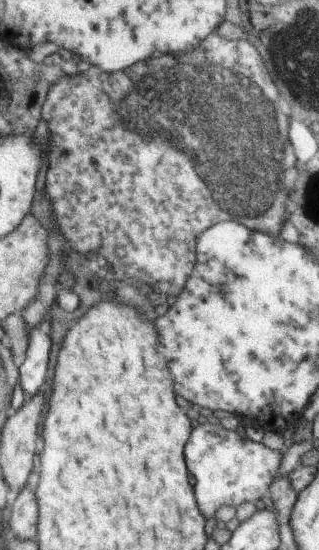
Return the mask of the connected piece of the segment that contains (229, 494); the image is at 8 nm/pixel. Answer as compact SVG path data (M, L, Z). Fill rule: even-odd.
M219 423L195 426L185 444L185 462L189 470L195 470L195 476L201 476L201 482L195 484L195 496L207 520L215 518L223 507L235 508L243 502L261 500L274 481L282 454L282 451L267 448L262 442L243 438L237 431L225 429Z

